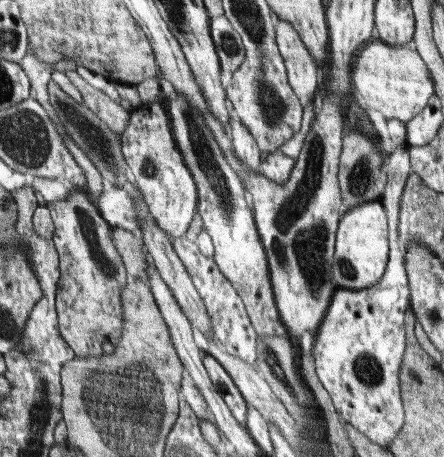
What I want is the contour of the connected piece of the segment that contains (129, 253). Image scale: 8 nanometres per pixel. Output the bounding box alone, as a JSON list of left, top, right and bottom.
[113,227,150,285]

